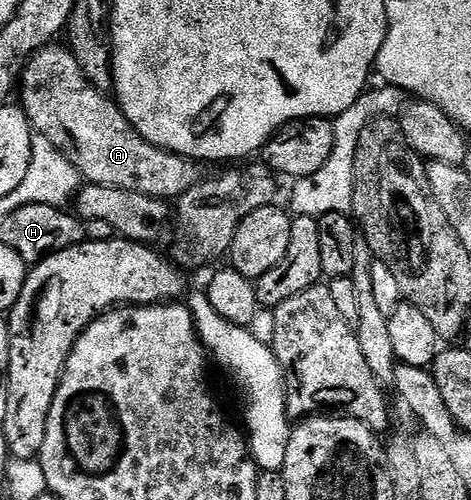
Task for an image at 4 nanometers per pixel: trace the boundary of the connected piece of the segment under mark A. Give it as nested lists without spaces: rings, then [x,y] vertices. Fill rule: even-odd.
[[[49,44],[44,49],[37,50],[28,59],[17,82],[17,97],[18,93],[21,108],[29,119],[32,130],[49,139],[53,147],[71,161],[84,182],[101,187],[113,187],[121,191],[137,191],[137,195],[178,199],[184,197],[190,189],[204,180],[204,166],[200,162],[191,161],[188,157],[171,153],[167,149],[158,149],[153,143],[146,141],[131,126],[118,104],[106,92],[93,87],[85,79],[85,75],[81,75],[81,67],[77,67],[77,59],[70,49],[62,44]]]

